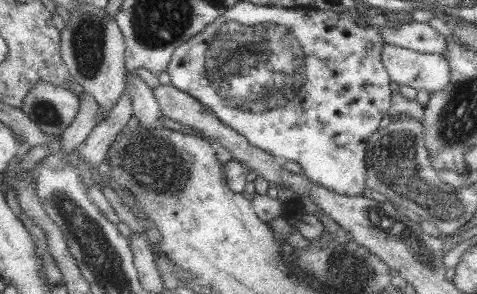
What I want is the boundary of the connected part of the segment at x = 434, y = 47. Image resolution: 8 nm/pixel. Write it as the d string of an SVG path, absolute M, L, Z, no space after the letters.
M410 21L398 28L379 27L380 35L387 44L400 46L423 54L442 54L447 46L443 35L426 22Z

